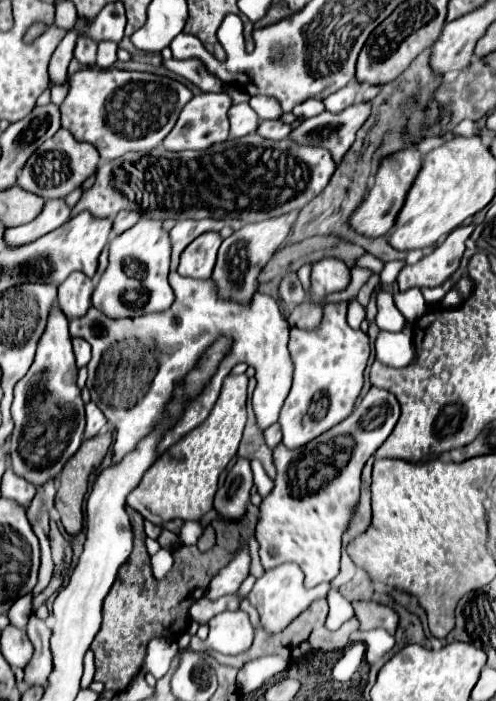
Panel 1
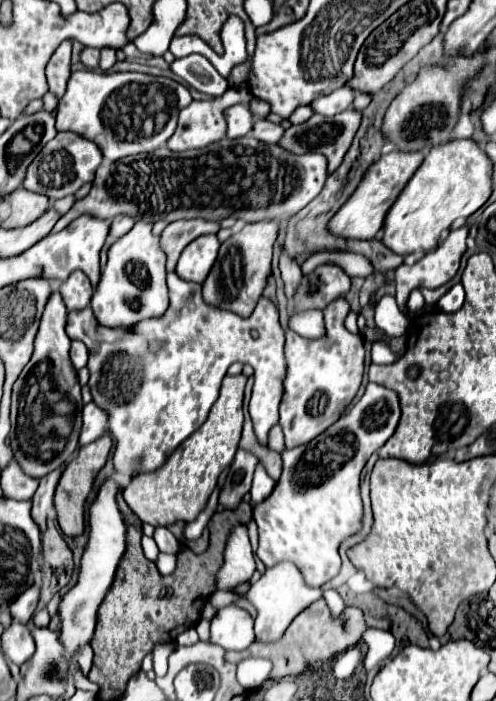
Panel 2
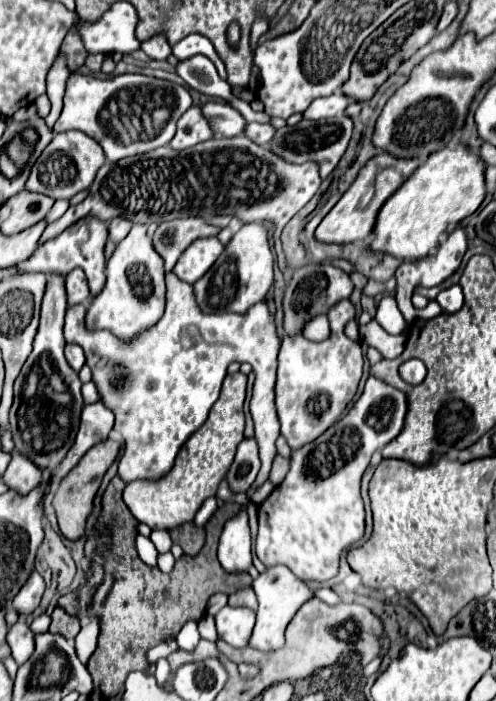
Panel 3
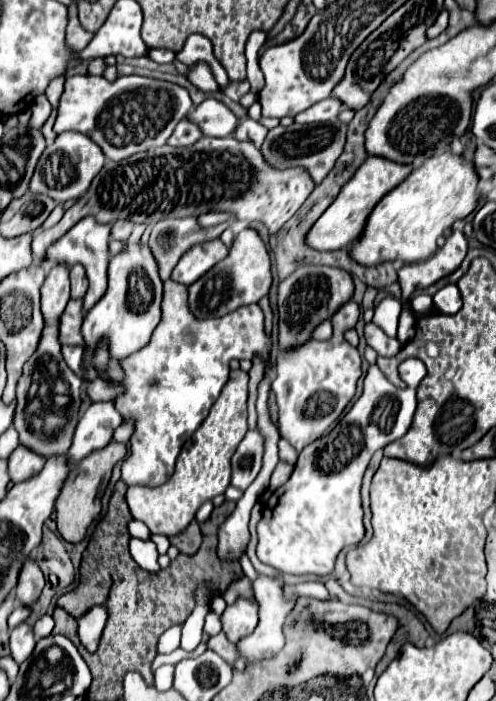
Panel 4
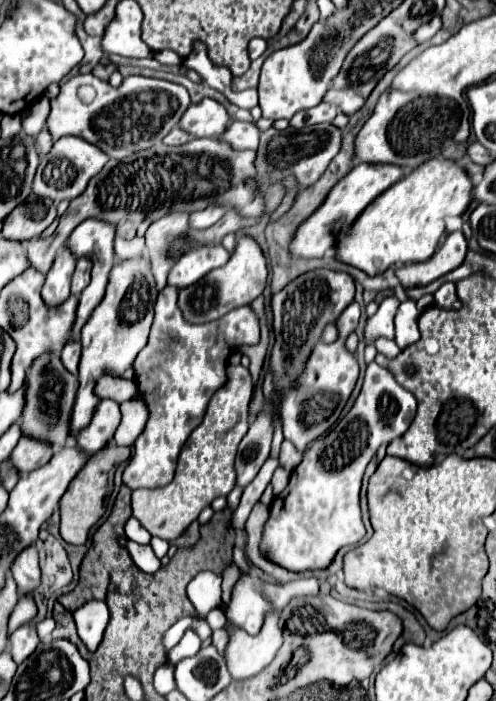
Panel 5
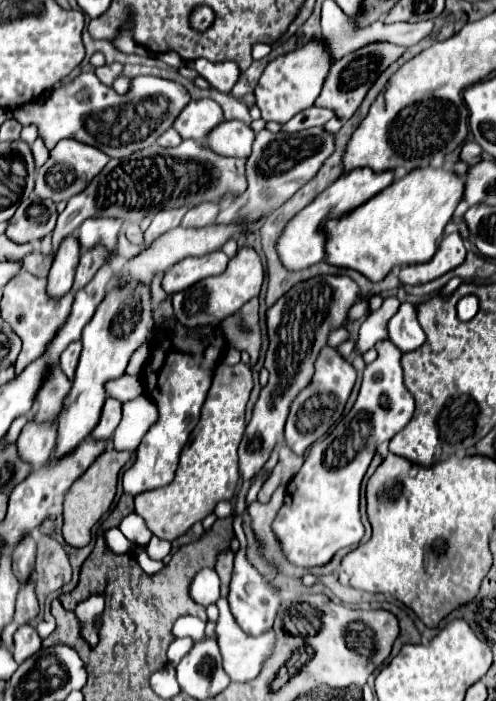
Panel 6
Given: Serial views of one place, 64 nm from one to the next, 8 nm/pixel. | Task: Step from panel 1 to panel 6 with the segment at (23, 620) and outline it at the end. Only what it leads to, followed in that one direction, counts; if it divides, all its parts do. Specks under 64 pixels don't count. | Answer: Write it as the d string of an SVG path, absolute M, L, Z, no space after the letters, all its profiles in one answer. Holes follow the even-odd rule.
M30 534L22 536L22 540L12 552L12 558L14 558L14 574L18 576L20 582L26 580L34 572L34 560L36 560L36 542Z

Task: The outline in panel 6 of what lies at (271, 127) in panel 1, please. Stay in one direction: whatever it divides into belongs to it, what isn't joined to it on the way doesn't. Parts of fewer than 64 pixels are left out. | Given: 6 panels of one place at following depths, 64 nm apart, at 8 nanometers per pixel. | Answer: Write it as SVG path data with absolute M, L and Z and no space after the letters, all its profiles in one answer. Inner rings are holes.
M224 120L214 126L208 136L200 142L204 148L214 150L220 156L246 158L250 156L250 146L254 142L254 132L240 120Z

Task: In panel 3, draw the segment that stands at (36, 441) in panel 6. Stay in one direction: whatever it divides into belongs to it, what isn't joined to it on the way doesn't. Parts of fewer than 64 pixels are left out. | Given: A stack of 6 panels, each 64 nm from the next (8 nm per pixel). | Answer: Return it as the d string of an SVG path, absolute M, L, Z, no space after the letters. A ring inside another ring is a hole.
M12 454L8 470L4 474L4 482L10 490L18 490L20 494L30 492L42 480L42 468L30 462L24 454Z

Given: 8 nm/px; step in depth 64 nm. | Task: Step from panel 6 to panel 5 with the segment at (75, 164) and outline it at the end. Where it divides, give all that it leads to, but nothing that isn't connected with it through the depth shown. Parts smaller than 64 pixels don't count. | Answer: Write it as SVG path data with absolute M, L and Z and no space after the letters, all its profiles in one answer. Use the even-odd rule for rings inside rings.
M66 136L66 138L60 138L52 150L40 158L40 166L36 170L36 178L34 178L34 194L36 196L42 196L42 198L52 198L54 202L60 202L60 200L72 200L76 196L80 196L90 178L94 178L102 168L104 164L108 162L108 156L102 154L102 150L98 150L98 146L94 144L88 144L86 140L78 138L78 136Z

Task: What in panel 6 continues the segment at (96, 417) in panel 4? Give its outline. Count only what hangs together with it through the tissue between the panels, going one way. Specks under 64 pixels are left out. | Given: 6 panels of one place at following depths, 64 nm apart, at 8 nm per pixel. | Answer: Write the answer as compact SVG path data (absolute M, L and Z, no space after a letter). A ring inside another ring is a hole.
M108 398L102 408L102 418L100 418L98 426L94 428L94 434L90 434L90 436L96 440L110 438L114 434L116 426L120 424L120 418L122 418L122 404L116 398Z

